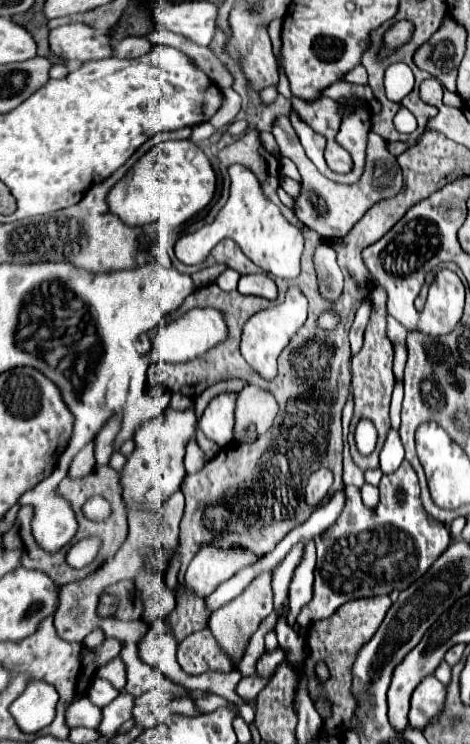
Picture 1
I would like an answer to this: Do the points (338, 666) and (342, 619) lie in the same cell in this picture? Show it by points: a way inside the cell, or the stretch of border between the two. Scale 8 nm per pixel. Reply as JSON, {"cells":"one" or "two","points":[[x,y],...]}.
{"cells":"one","points":[[331,643]]}

